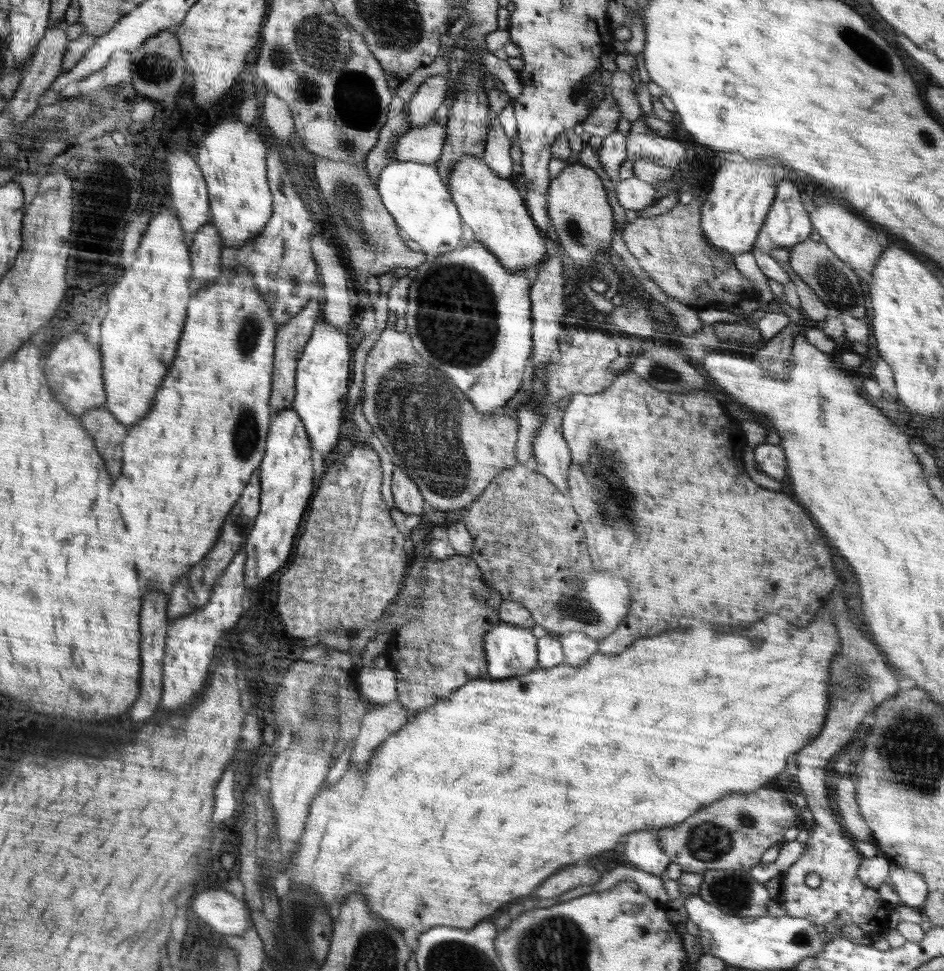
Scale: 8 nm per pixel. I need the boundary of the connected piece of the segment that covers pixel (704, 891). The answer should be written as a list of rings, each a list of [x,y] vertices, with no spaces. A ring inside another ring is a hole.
[[[707,870],[703,873],[700,896],[704,902],[717,906],[722,912],[740,918],[758,918],[767,914],[770,894],[764,883],[756,881],[749,871],[745,870]]]

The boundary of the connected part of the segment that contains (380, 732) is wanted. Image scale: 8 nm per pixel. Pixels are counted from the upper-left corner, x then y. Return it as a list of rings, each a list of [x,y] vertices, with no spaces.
[[[398,699],[387,703],[372,705],[363,716],[350,760],[350,765],[361,771],[365,772],[365,766],[376,748],[411,719],[410,713]]]

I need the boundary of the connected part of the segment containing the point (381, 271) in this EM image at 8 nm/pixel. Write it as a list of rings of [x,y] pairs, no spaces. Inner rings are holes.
[[[321,159],[315,164],[315,176],[328,203],[332,224],[338,226],[335,230],[340,246],[348,252],[348,262],[358,283],[366,284],[368,276],[385,275],[398,268],[410,269],[412,273],[430,259],[423,251],[412,251],[404,244],[405,237],[381,202],[365,162],[354,164]]]

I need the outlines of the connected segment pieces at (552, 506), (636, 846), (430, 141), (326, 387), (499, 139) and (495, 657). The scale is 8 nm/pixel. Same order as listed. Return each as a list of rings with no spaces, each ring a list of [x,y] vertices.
[[[517,462],[512,468],[503,470],[493,478],[486,490],[468,506],[467,513],[468,516],[464,516],[462,520],[474,541],[473,550],[468,556],[478,565],[484,580],[502,595],[503,600],[513,600],[526,607],[531,612],[534,624],[543,626],[546,630],[555,632],[557,635],[568,632],[582,632],[590,638],[600,641],[613,634],[616,626],[622,622],[622,618],[628,612],[628,606],[630,606],[630,590],[628,590],[628,586],[626,586],[624,580],[616,580],[610,572],[594,570],[593,562],[587,551],[587,544],[585,543],[585,528],[582,526],[581,519],[575,513],[571,499],[567,493],[562,494],[558,491],[554,487],[554,484],[550,483],[549,479],[543,474],[540,474],[538,471],[532,471],[526,465]]]
[[[655,830],[630,832],[623,841],[625,843],[624,854],[627,862],[634,864],[639,870],[660,876],[671,863],[662,850]]]
[[[436,121],[426,126],[412,127],[395,144],[395,157],[400,162],[433,164],[441,157],[447,130]]]
[[[323,313],[314,325],[302,357],[298,359],[295,376],[294,412],[303,422],[311,444],[311,452],[320,454],[325,459],[338,444],[342,410],[346,408],[346,393],[352,370],[354,351],[350,348],[350,339],[346,330],[340,330],[323,319]]]
[[[498,117],[489,121],[483,161],[500,177],[509,179],[513,172],[510,156],[512,141],[506,136]]]
[[[498,623],[484,637],[488,674],[502,680],[532,672],[538,667],[538,639],[531,629]]]

